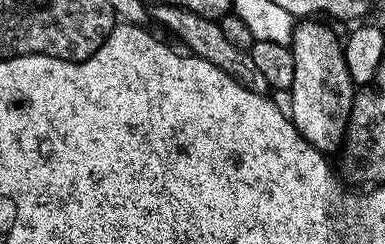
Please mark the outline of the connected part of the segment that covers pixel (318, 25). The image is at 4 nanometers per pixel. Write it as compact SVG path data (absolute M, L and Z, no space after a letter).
M301 20L293 27L291 49L295 56L295 80L288 113L291 125L313 145L314 150L329 152L336 151L345 141L355 85L348 71L342 39L337 39L336 32L321 22L324 21Z

